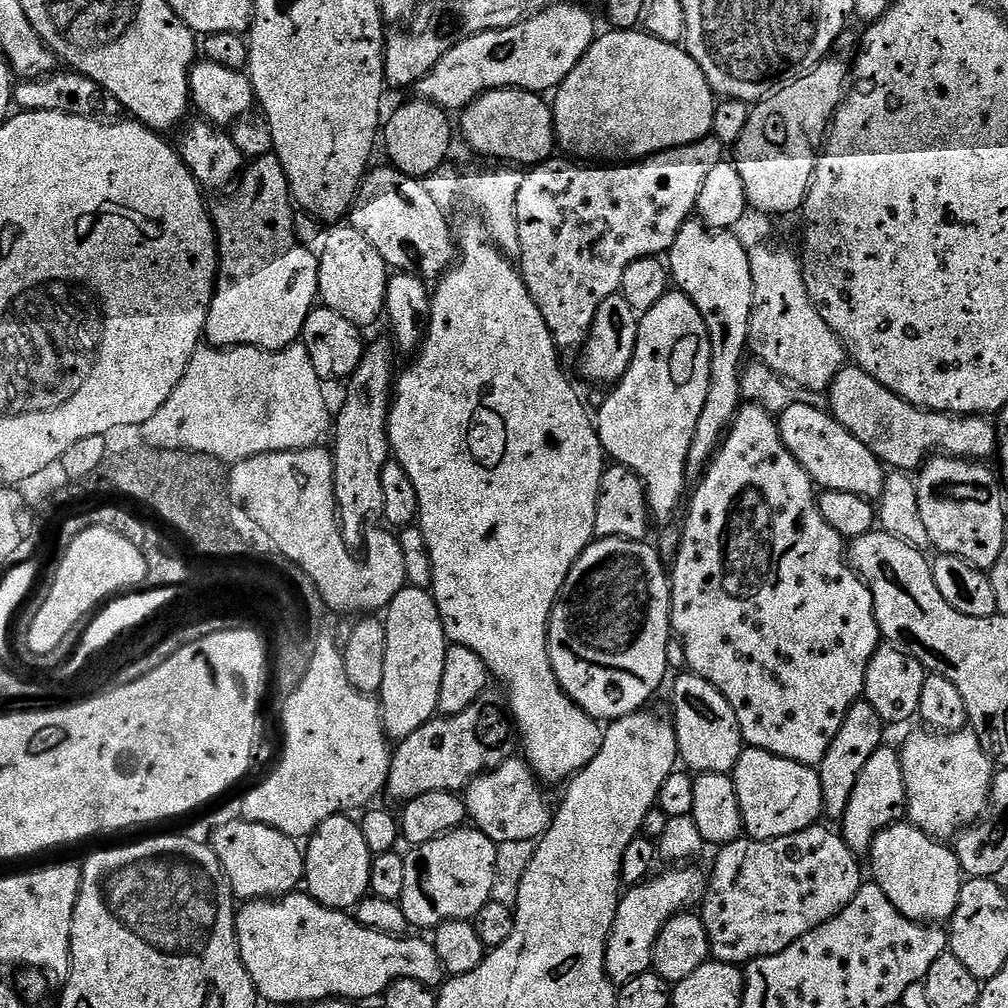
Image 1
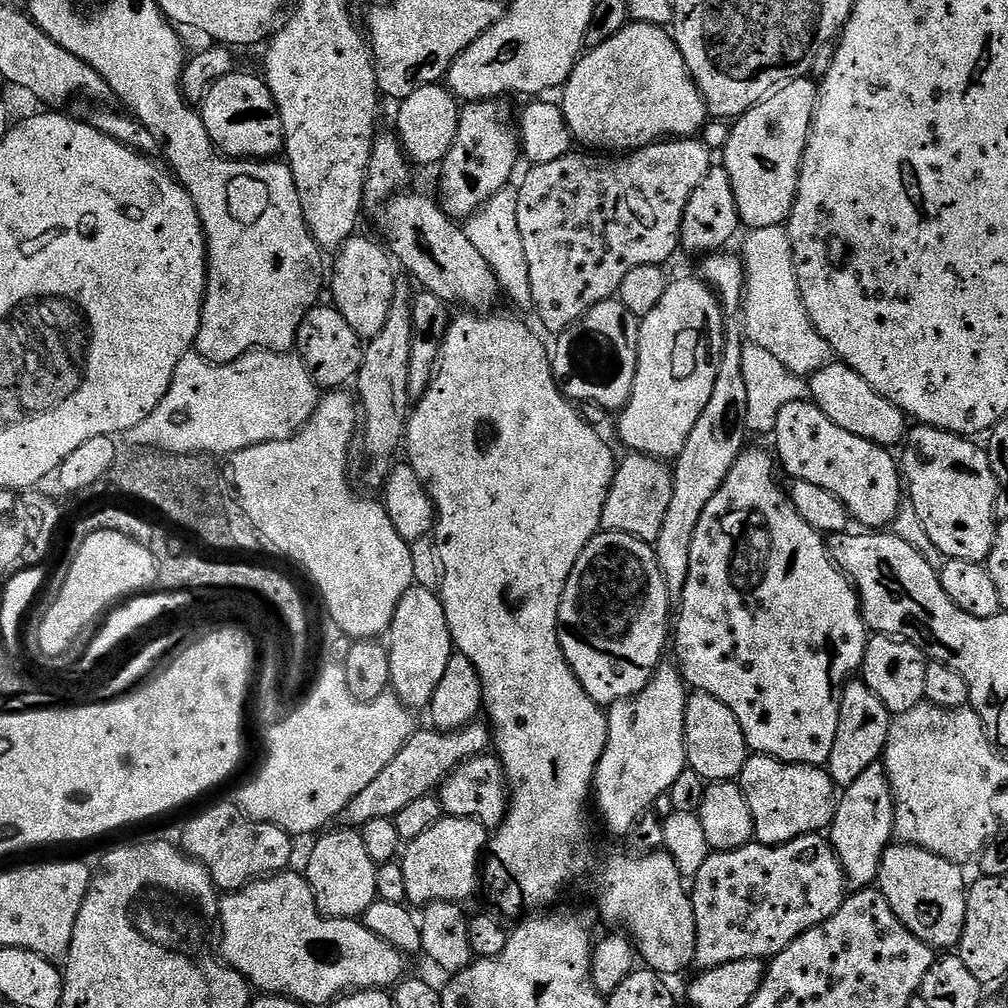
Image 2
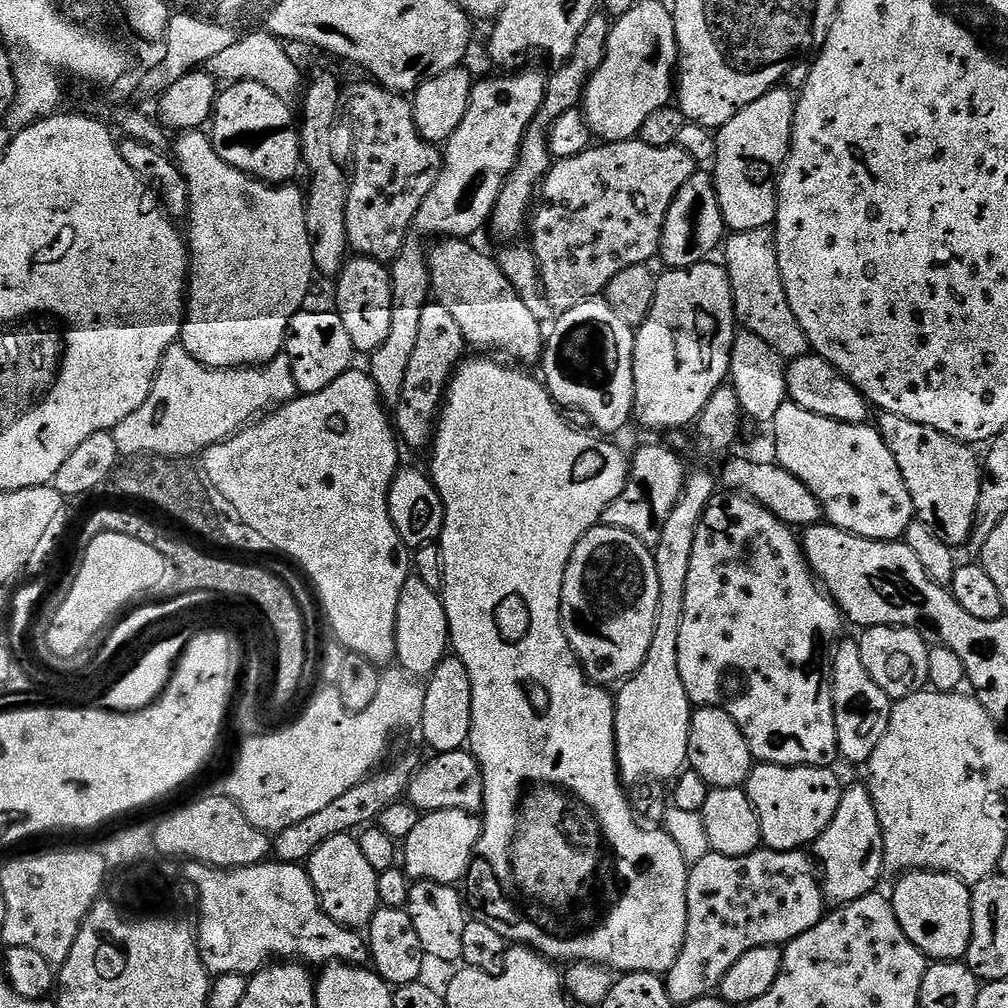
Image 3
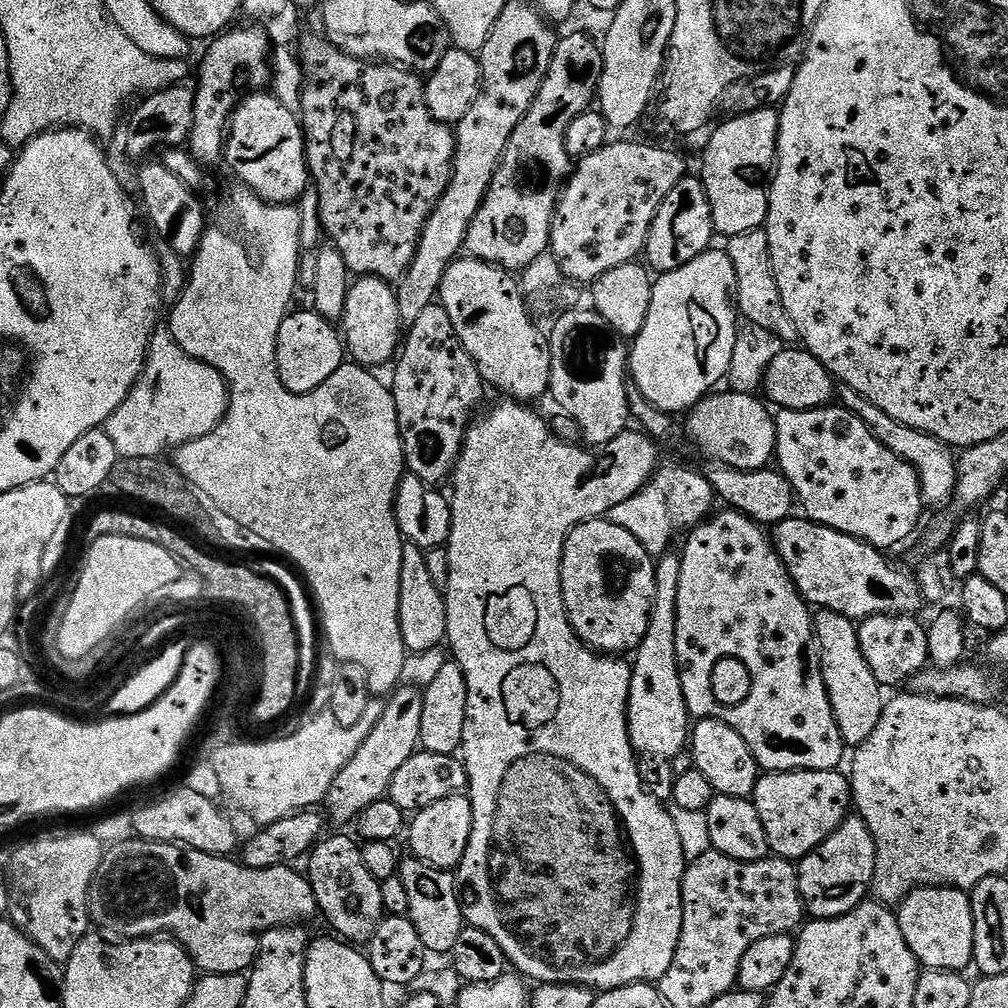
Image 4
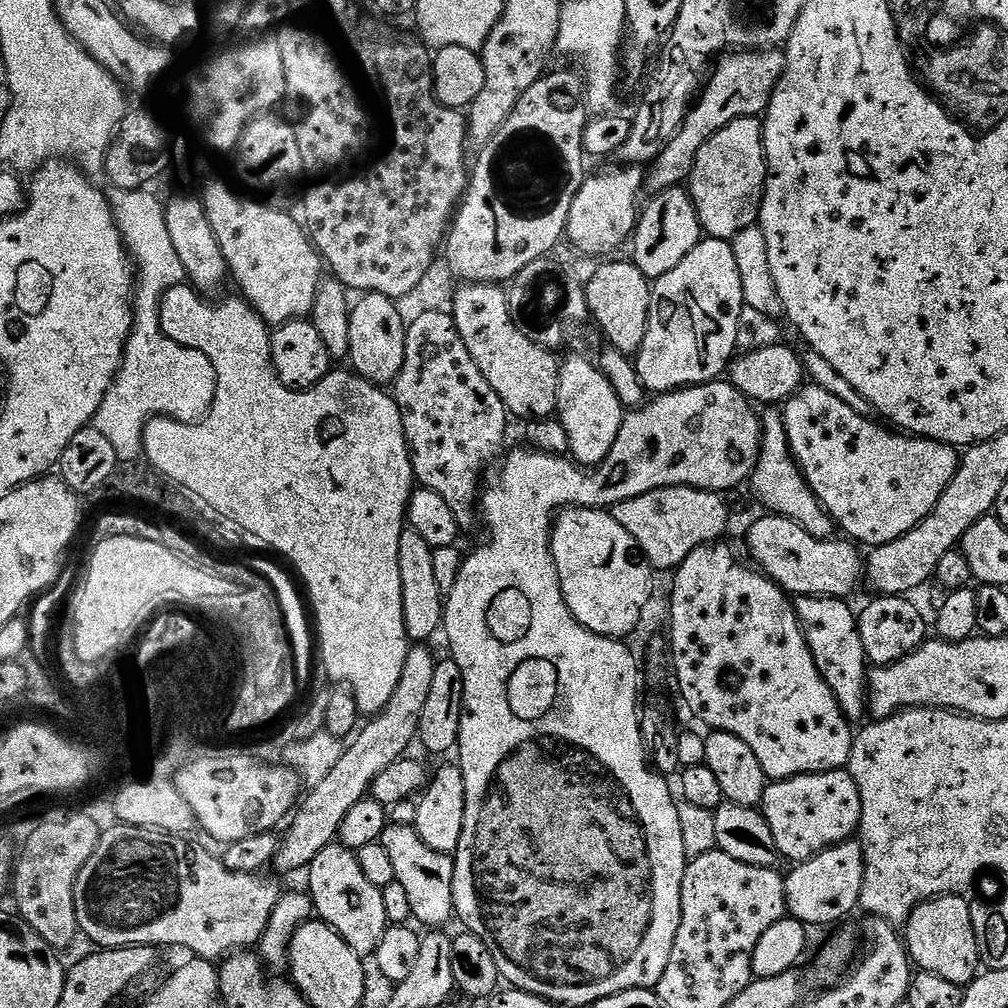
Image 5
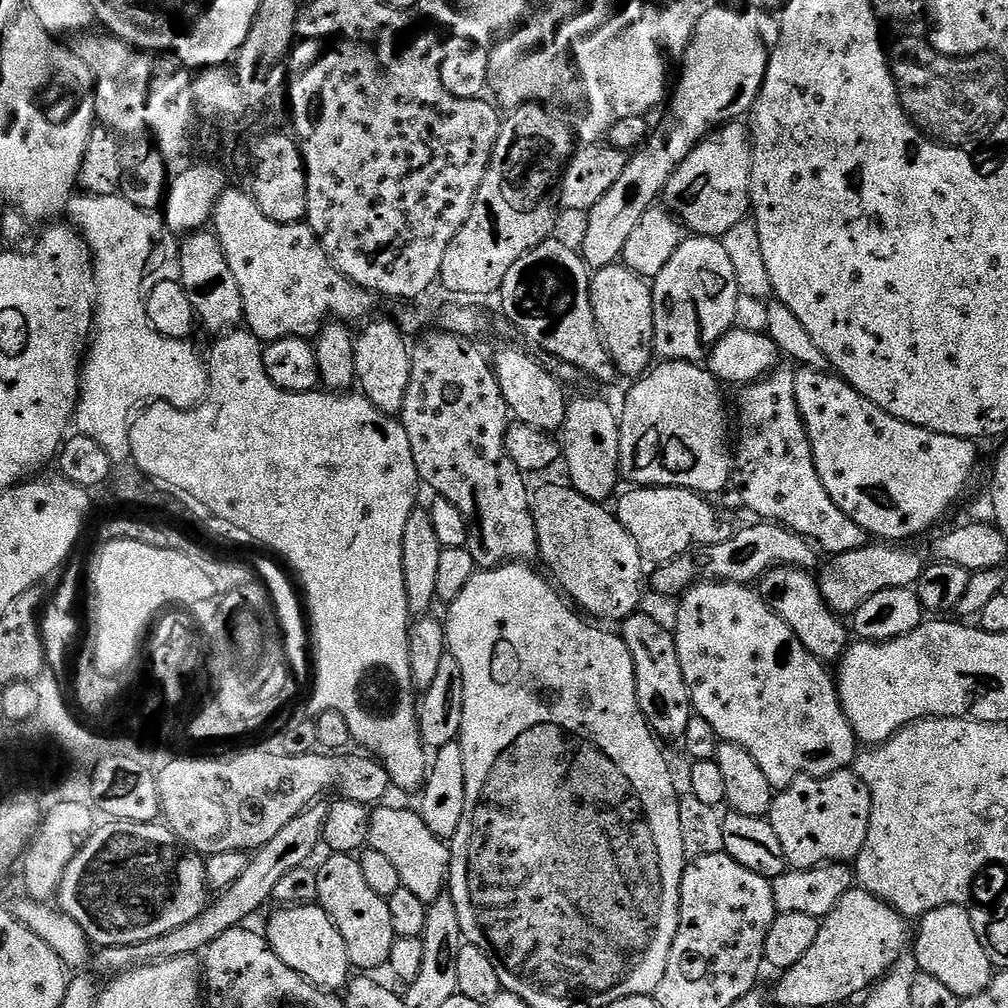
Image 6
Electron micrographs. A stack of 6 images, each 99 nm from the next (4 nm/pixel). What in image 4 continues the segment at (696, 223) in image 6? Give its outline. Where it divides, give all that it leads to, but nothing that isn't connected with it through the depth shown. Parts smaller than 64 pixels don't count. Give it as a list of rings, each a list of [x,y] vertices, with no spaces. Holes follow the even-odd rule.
[[[775,107],[771,108],[753,108],[751,110],[744,110],[741,116],[736,116],[733,120],[728,120],[725,124],[717,123],[711,129],[712,137],[708,140],[708,145],[704,148],[704,161],[700,164],[698,175],[704,184],[706,190],[706,198],[710,202],[710,214],[712,215],[712,226],[717,233],[720,232],[724,238],[731,238],[738,234],[746,234],[755,228],[764,228],[768,222],[768,183],[770,180],[770,173],[776,166],[776,143],[778,142],[778,130],[780,129],[780,113]]]

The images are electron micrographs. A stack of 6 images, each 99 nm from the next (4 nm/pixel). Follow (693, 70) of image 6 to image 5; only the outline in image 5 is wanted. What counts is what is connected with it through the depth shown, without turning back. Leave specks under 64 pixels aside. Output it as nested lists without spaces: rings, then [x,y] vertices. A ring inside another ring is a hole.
[[[736,50],[721,55],[718,63],[720,65],[716,69],[711,69],[712,77],[709,80],[707,77],[698,99],[689,107],[688,116],[678,134],[674,134],[672,141],[660,151],[658,158],[647,169],[646,184],[653,193],[683,185],[692,173],[698,150],[702,150],[710,137],[722,130],[722,126],[738,118],[759,117],[768,111],[772,92],[784,73],[786,58],[780,50]]]

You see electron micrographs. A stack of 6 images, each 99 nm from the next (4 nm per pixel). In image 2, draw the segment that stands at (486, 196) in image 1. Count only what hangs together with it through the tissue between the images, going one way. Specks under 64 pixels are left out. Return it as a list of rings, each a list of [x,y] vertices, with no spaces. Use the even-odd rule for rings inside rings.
[[[508,185],[487,200],[473,216],[467,217],[464,229],[470,242],[477,247],[478,254],[485,258],[494,272],[501,291],[512,300],[525,299],[530,292],[530,274],[526,250],[523,249],[522,236],[517,220],[517,194],[519,189]]]

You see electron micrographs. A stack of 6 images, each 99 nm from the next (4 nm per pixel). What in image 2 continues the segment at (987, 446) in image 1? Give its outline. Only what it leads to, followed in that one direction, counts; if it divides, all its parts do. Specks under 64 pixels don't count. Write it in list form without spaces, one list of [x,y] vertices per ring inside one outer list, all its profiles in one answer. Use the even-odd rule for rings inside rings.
[[[833,362],[818,370],[808,380],[808,391],[811,399],[842,430],[850,430],[850,434],[858,434],[858,438],[866,438],[884,448],[891,449],[892,444],[899,445],[906,435],[906,417],[898,406],[894,406],[862,374],[858,374],[850,366]]]

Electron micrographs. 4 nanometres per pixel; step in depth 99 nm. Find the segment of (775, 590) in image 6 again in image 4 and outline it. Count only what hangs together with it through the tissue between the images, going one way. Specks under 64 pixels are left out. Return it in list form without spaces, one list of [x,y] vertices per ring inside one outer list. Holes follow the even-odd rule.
[[[819,609],[812,617],[812,629],[816,632],[816,643],[820,649],[820,669],[826,682],[830,706],[838,722],[845,745],[855,750],[860,747],[878,726],[886,703],[885,689],[874,678],[874,670],[862,658],[862,646],[858,642],[860,629],[857,621],[846,618],[834,610]]]

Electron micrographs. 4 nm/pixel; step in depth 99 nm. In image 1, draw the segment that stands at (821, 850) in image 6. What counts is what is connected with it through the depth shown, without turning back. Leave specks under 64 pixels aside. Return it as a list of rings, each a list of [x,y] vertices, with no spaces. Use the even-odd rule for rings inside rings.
[[[745,747],[736,769],[730,773],[747,839],[773,840],[813,827],[824,816],[820,773],[815,767],[799,764],[761,748]]]

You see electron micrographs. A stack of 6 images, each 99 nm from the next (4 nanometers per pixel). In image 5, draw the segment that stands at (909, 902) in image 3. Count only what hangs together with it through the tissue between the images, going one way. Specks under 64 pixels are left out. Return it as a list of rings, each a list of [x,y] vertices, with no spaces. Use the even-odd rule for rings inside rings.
[[[963,895],[938,896],[920,904],[910,914],[902,932],[908,955],[919,971],[938,974],[938,978],[961,986],[971,984],[981,967],[978,938],[974,938],[972,904],[964,899]]]

